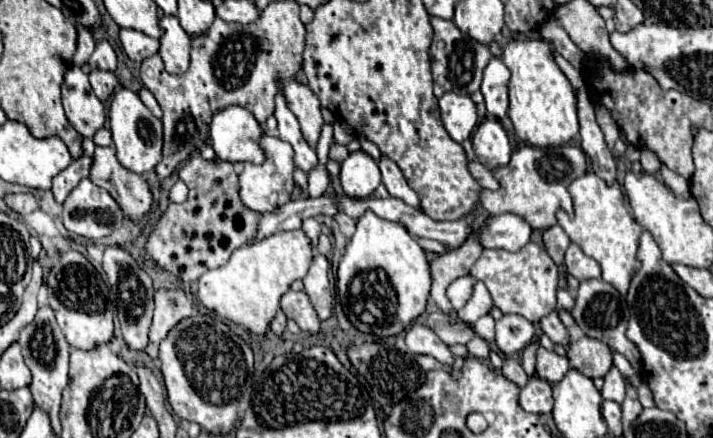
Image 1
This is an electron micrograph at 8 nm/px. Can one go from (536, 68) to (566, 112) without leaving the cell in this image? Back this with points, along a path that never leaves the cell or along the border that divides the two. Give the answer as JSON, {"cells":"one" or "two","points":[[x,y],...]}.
{"cells":"one","points":[[555,89],[564,96]]}

